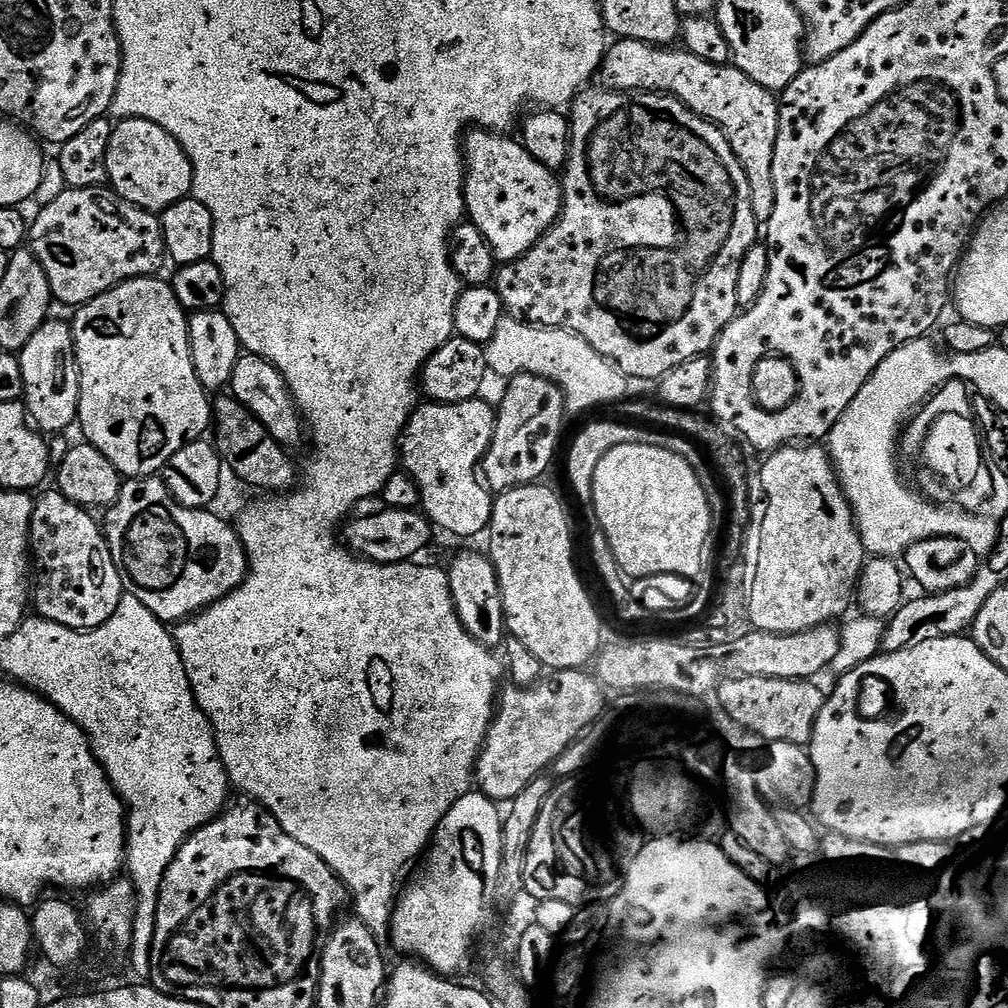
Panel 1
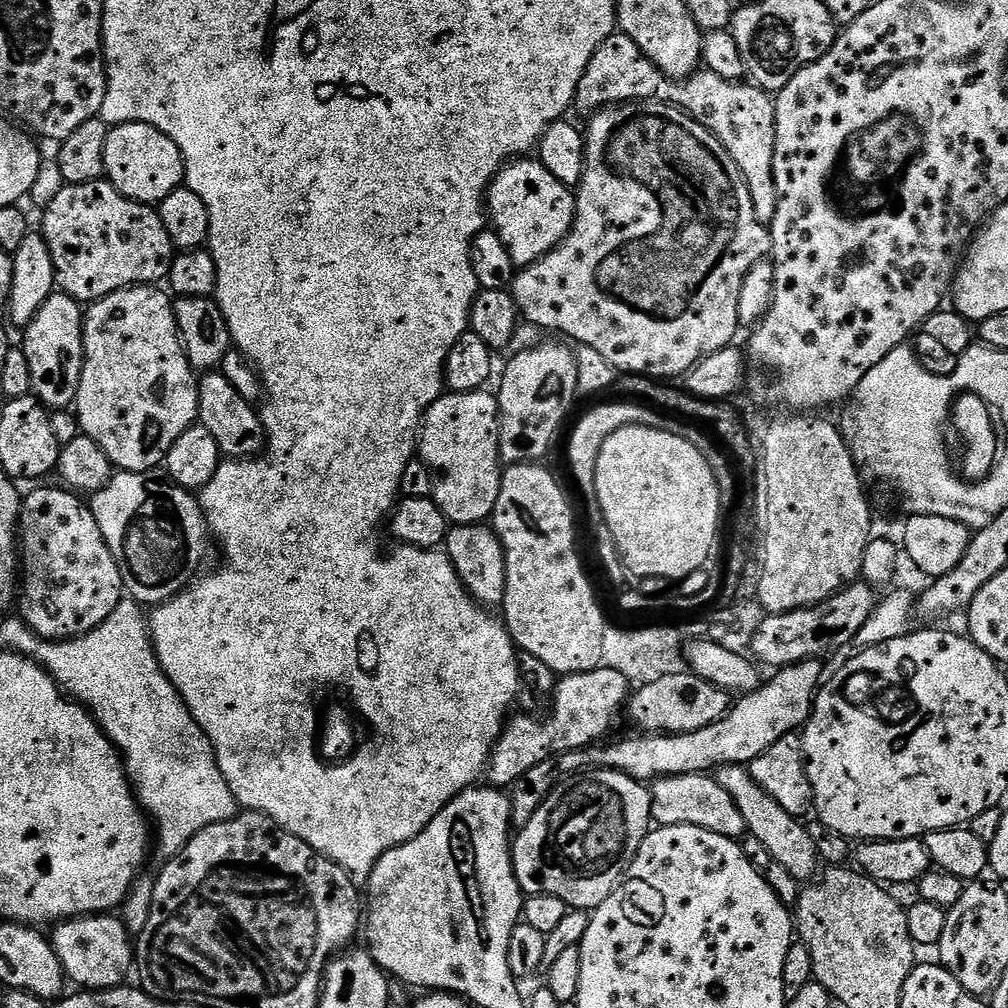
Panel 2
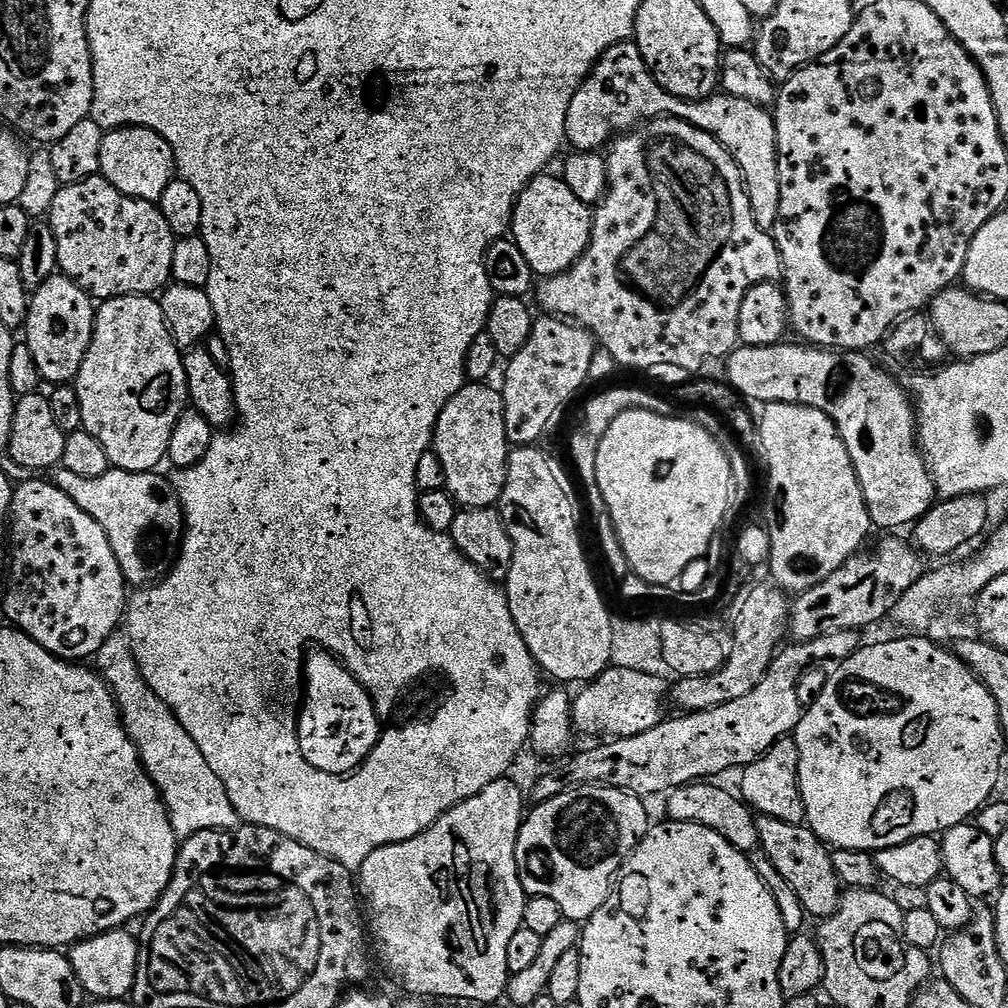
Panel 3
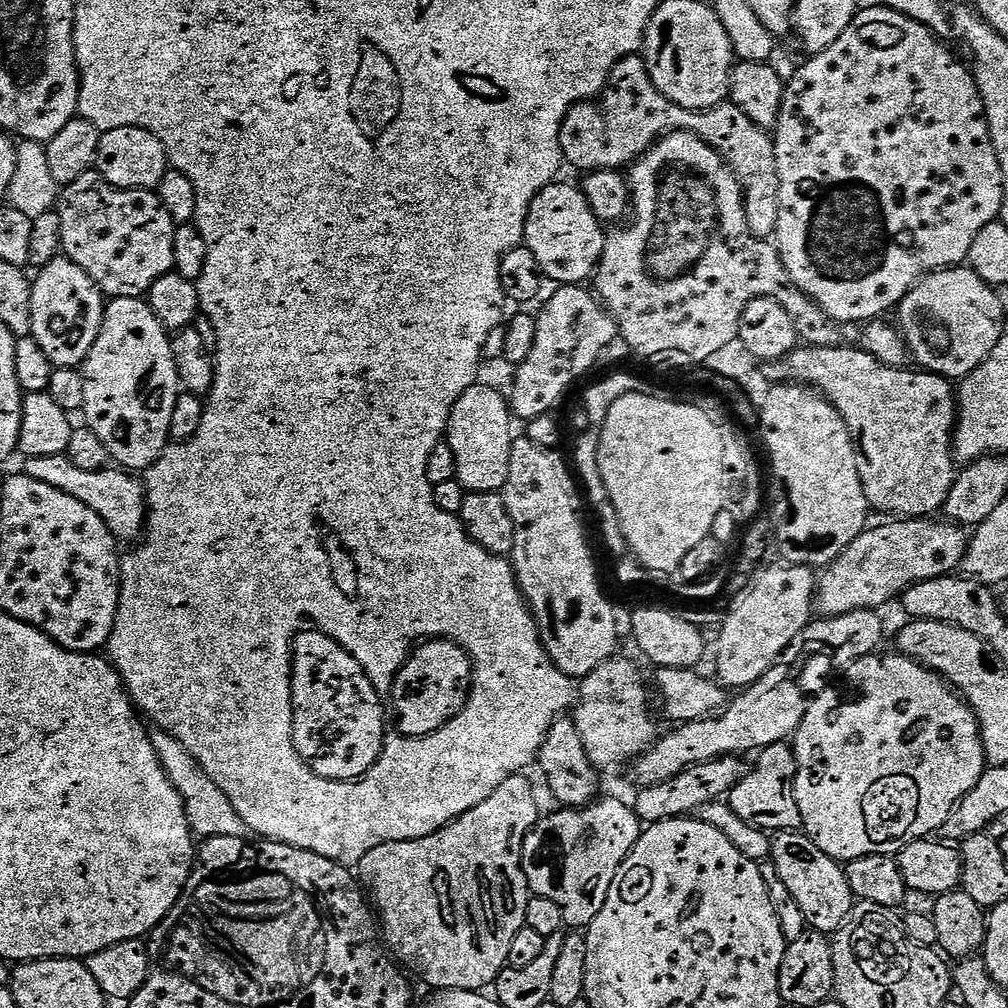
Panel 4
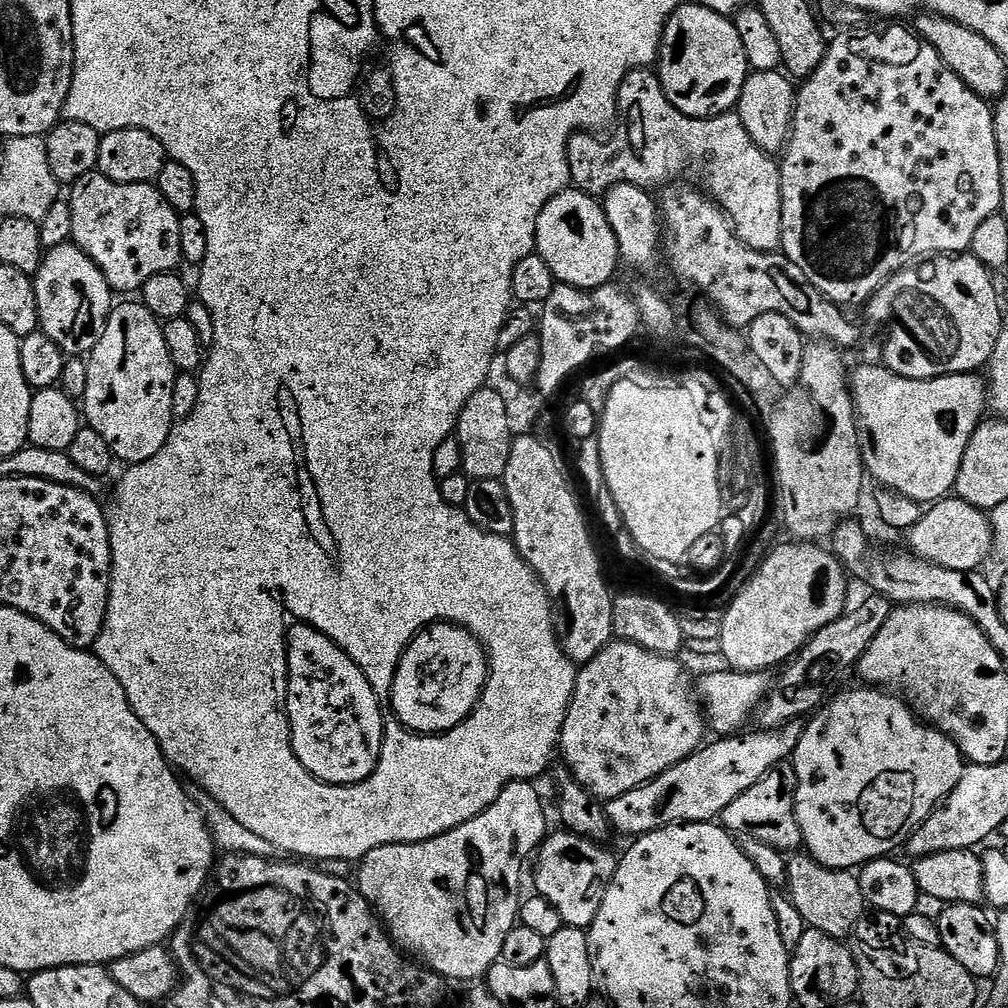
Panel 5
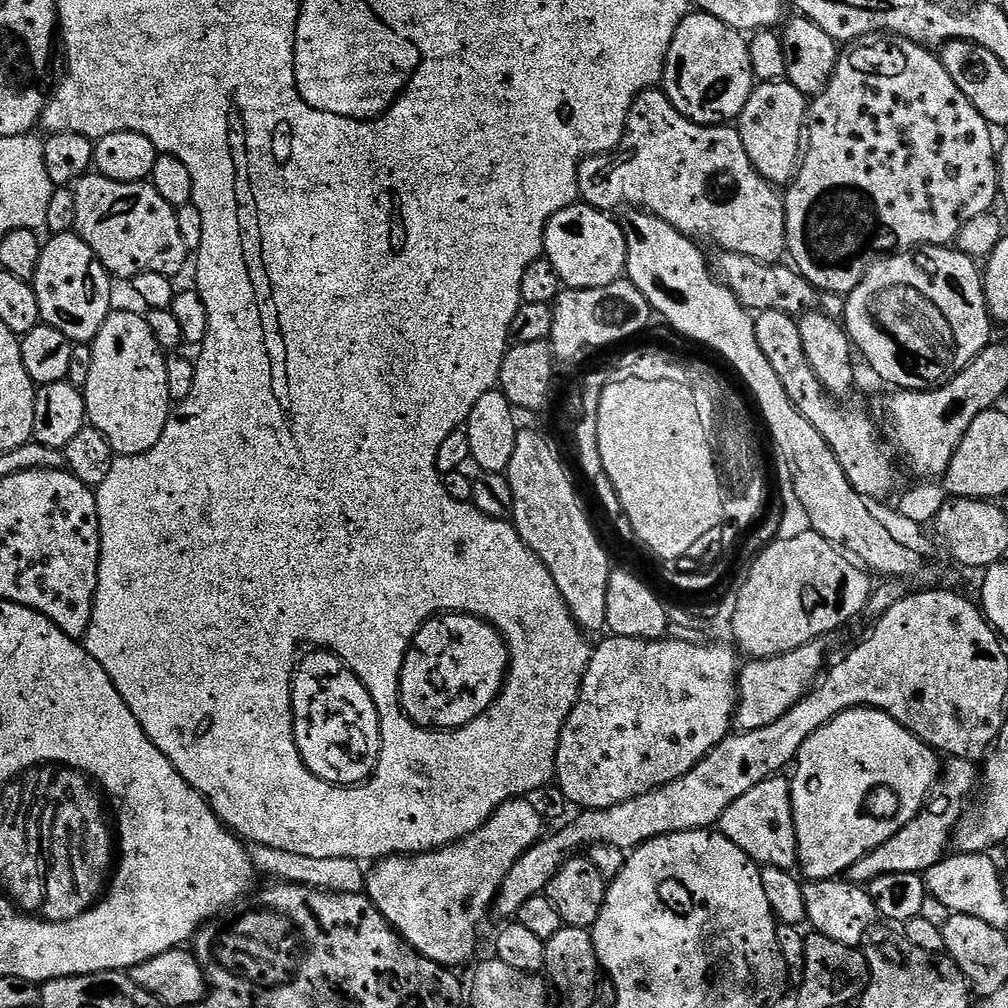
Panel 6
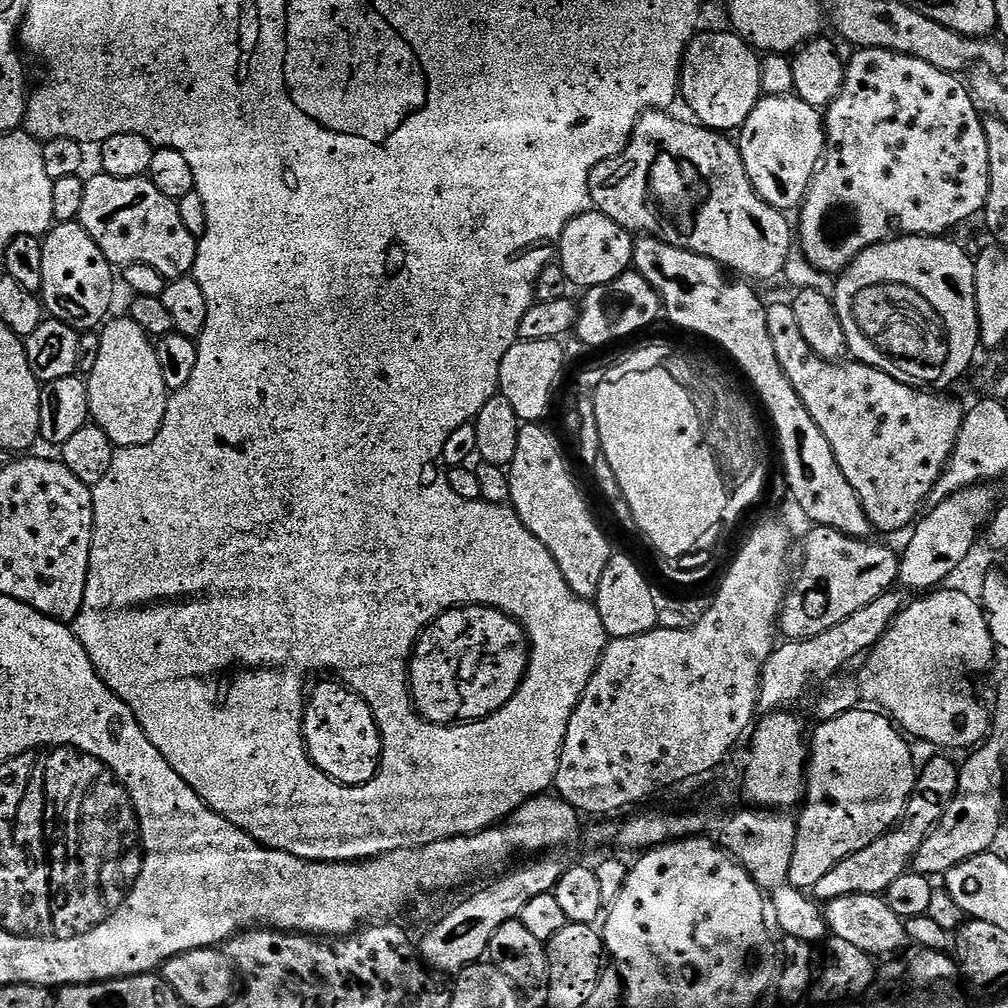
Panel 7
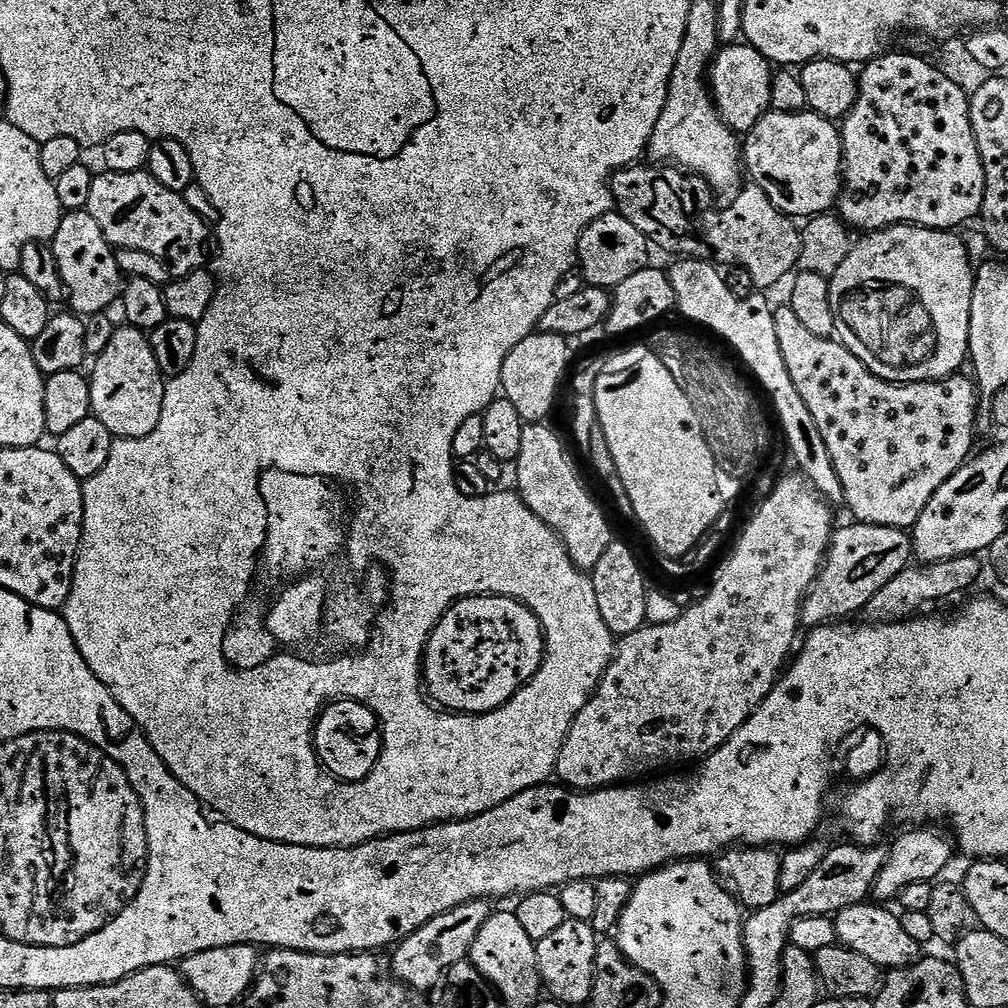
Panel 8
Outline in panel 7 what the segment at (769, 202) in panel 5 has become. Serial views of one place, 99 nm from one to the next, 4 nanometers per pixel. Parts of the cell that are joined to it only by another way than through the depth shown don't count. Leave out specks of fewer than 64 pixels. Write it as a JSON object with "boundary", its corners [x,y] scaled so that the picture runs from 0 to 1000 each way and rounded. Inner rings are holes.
{"boundary":[[[663,109],[638,111],[623,144],[613,154],[598,159],[585,172],[583,191],[587,206],[628,232],[640,230],[652,238],[683,246],[688,252],[704,256],[719,267],[727,266],[738,274],[762,278],[772,273],[781,264],[786,246],[788,250],[788,226],[782,223],[783,215],[760,201],[748,188],[729,138],[690,121],[682,123],[679,119],[670,119],[667,113]],[[678,179],[680,187],[674,187]]]}

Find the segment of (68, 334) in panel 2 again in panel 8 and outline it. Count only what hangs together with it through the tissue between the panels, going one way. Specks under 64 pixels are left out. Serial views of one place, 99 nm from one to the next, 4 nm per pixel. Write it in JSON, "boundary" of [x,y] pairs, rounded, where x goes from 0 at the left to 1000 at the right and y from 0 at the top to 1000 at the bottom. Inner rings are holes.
{"boundary":[[[85,208],[61,213],[56,235],[50,245],[60,275],[63,281],[66,301],[71,301],[70,309],[80,315],[97,313],[108,309],[111,301],[121,294],[121,271],[115,259],[115,250],[108,242],[101,224]]]}

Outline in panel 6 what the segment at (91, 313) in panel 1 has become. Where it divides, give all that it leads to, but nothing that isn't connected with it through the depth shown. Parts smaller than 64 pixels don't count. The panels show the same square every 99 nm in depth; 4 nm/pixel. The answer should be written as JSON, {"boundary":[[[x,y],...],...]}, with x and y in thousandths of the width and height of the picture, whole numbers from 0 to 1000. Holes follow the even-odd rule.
{"boundary":[[[118,308],[108,310],[105,319],[101,323],[101,327],[97,327],[97,331],[95,332],[94,337],[90,338],[90,342],[91,358],[89,359],[89,375],[85,375],[85,379],[81,383],[83,402],[87,408],[87,412],[85,414],[86,420],[102,431],[105,435],[105,438],[109,438],[109,442],[115,452],[136,452],[145,446],[149,446],[157,438],[157,435],[161,435],[161,427],[165,427],[165,419],[169,412],[169,398],[167,395],[167,388],[165,387],[164,346],[157,343],[157,339],[153,335],[153,331],[149,327],[147,318],[142,313],[138,313],[135,310],[118,310]]]}

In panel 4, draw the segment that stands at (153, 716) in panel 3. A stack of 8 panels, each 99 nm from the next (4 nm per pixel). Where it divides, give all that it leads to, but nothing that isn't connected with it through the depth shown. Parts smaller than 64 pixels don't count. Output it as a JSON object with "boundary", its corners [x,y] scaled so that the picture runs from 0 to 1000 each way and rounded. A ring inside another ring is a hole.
{"boundary":[[[155,724],[150,727],[150,731],[151,739],[161,756],[164,768],[169,772],[169,776],[177,784],[180,792],[183,793],[187,818],[190,821],[191,826],[198,831],[208,829],[216,831],[245,830],[247,824],[244,815],[240,815],[240,812],[236,812],[236,804],[232,804],[232,800],[228,800],[228,792],[224,792],[224,788],[220,788],[220,784],[216,784],[216,780],[212,780],[212,776],[203,768],[200,760],[188,746],[168,726]]]}

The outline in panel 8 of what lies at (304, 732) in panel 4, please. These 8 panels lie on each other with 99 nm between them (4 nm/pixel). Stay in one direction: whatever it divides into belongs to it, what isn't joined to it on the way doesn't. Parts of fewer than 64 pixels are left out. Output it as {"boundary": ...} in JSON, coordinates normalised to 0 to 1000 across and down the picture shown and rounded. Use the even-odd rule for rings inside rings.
{"boundary":[[[334,694],[318,705],[312,719],[312,741],[320,761],[338,776],[361,774],[377,751],[377,715],[372,706],[354,694]]]}

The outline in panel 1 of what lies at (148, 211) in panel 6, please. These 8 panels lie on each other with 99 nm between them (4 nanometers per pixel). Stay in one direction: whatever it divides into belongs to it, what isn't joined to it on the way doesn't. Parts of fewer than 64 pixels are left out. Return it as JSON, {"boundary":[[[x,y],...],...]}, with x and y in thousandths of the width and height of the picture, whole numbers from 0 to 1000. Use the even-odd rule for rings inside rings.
{"boundary":[[[64,186],[54,200],[43,203],[40,211],[30,222],[30,249],[38,256],[46,276],[50,280],[53,299],[70,304],[88,302],[93,296],[105,292],[127,278],[139,274],[155,274],[158,266],[165,262],[163,233],[158,213],[146,210],[117,193],[106,186],[68,187]]]}

